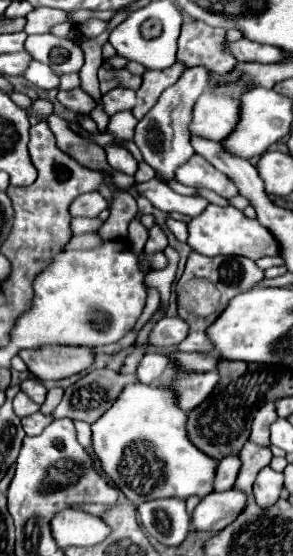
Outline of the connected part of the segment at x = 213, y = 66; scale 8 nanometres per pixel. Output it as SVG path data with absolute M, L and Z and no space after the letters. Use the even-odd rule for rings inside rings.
M198 20L182 24L182 34L178 38L178 62L186 64L186 68L200 64L216 76L226 76L226 72L230 72L238 62L232 54L224 52L224 34L226 30L212 28Z

